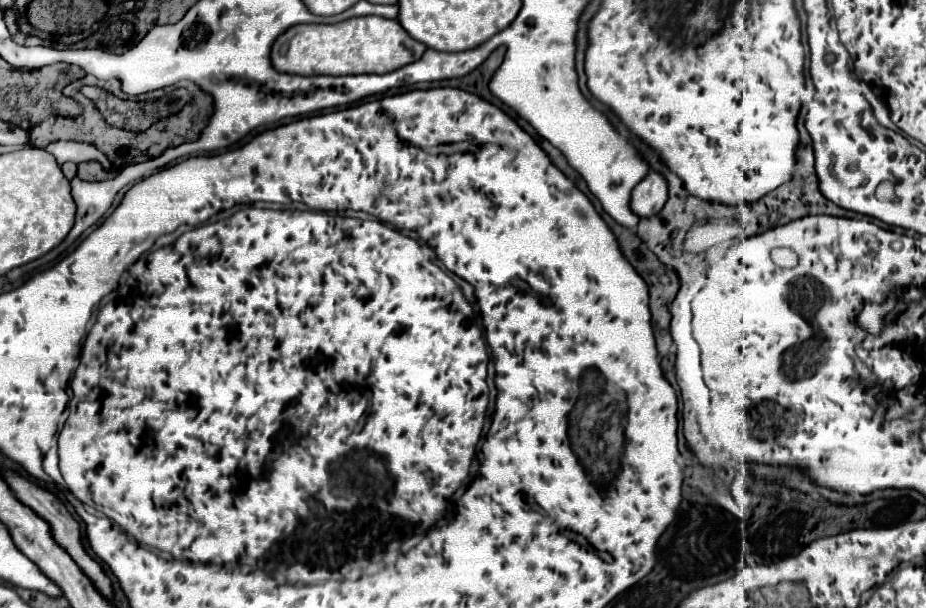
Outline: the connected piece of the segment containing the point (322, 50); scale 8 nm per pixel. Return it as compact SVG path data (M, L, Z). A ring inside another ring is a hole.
M359 16L339 24L297 24L283 32L271 50L271 64L285 74L383 74L419 60L425 44L413 40L397 20L381 16Z

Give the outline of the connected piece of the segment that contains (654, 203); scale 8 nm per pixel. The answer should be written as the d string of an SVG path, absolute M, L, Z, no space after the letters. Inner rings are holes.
M649 172L643 182L639 182L631 196L631 208L641 218L651 218L659 214L659 210L667 202L667 180L659 172Z

